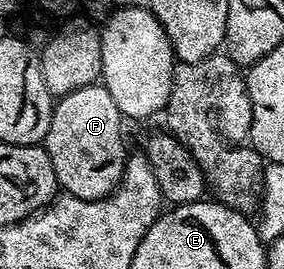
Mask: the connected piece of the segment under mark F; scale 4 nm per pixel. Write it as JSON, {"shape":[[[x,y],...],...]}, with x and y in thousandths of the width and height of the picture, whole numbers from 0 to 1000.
{"shape":[[[370,312],[282,323],[229,361],[201,364],[155,550],[183,591],[208,691],[243,729],[356,747],[412,703],[444,636],[451,580],[444,524],[430,513],[430,461],[430,416],[408,398]]]}

